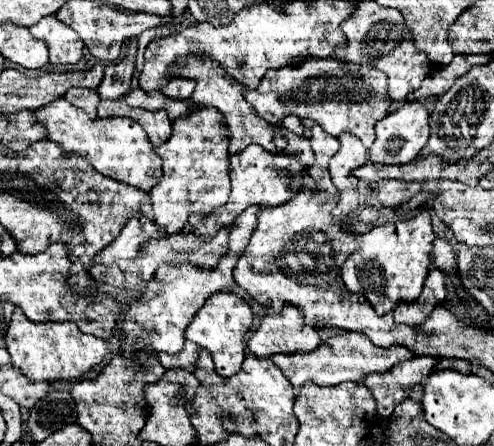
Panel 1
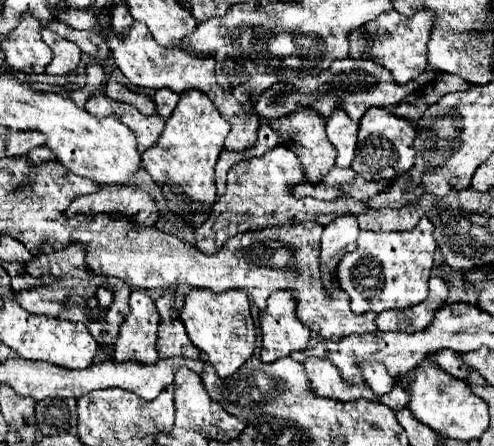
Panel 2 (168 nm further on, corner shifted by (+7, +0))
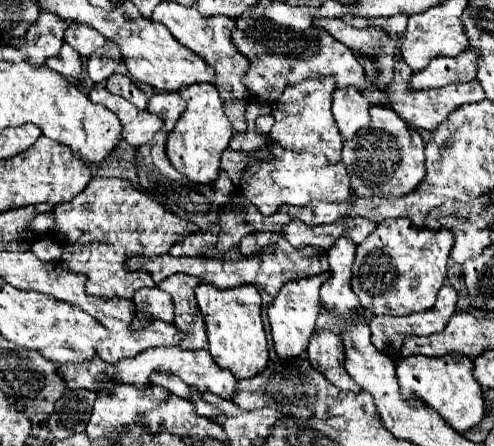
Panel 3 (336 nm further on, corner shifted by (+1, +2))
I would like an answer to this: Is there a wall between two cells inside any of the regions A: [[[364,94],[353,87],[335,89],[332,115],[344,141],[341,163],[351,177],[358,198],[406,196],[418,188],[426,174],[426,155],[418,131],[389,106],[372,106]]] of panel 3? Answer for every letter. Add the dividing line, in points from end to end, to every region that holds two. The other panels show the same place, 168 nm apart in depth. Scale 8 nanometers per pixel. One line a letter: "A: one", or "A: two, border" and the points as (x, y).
A: two, border (372, 106), (369, 109), (368, 123), (353, 137), (344, 142)

